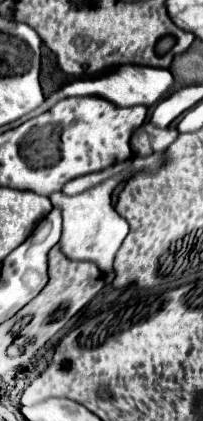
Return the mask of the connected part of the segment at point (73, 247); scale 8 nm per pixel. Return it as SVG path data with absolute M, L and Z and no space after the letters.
M165 151L151 153L147 157L135 157L125 171L105 179L103 183L83 191L81 195L75 195L75 197L65 197L63 193L49 195L53 205L59 205L63 209L63 235L59 241L63 255L73 261L95 261L103 273L109 273L113 269L115 253L129 233L127 221L111 205L111 193L119 183L129 181L131 177L135 177L139 173L157 173L161 169L161 165L165 165L165 161L167 161Z

